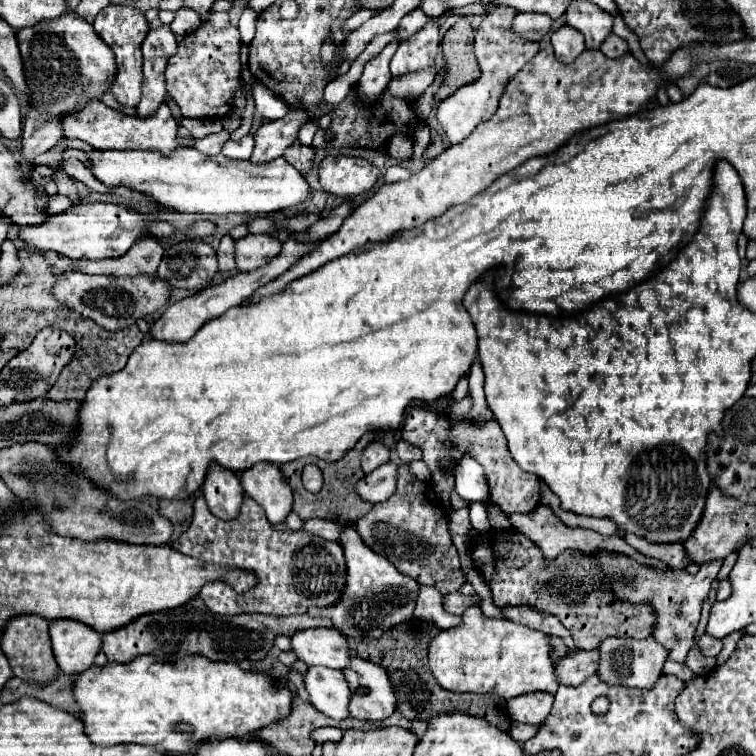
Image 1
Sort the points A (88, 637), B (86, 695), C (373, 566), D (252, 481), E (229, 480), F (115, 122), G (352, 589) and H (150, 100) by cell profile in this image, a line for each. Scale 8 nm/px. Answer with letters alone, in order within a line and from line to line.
A
B
C G
D
E
F
H

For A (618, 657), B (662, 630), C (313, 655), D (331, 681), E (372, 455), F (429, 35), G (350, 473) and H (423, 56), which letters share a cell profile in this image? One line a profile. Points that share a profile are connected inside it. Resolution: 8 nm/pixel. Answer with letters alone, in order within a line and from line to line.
A
B
C
D
E
F H
G

